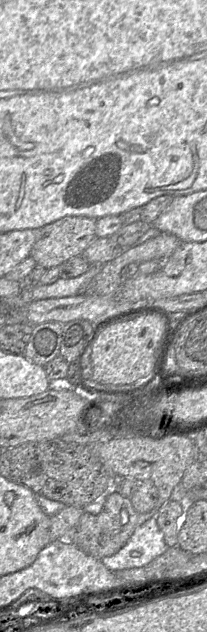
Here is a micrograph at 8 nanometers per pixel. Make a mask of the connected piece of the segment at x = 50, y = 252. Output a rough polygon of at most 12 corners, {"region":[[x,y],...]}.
{"region":[[66,216],[40,229],[30,254],[49,269],[81,255],[96,219]]}

